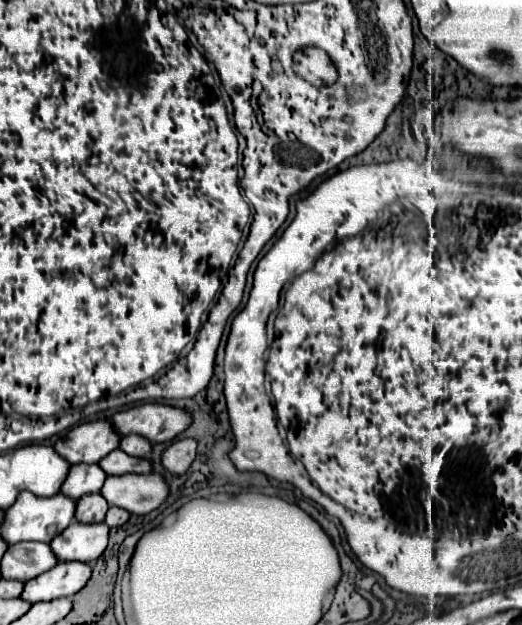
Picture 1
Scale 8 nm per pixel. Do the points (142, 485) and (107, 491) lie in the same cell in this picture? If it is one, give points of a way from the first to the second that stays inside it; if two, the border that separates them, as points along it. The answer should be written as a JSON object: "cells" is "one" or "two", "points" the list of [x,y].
{"cells":"one","points":[[125,483]]}

